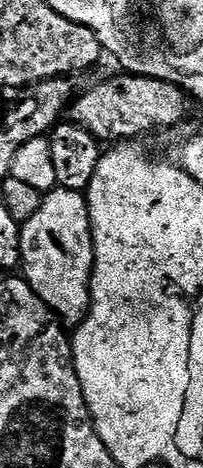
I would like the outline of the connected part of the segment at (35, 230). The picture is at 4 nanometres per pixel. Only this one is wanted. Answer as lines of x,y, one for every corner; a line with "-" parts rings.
59,186
42,197
34,215
22,223
21,272
53,313
71,326
79,325
89,306
93,272
93,236
84,193

